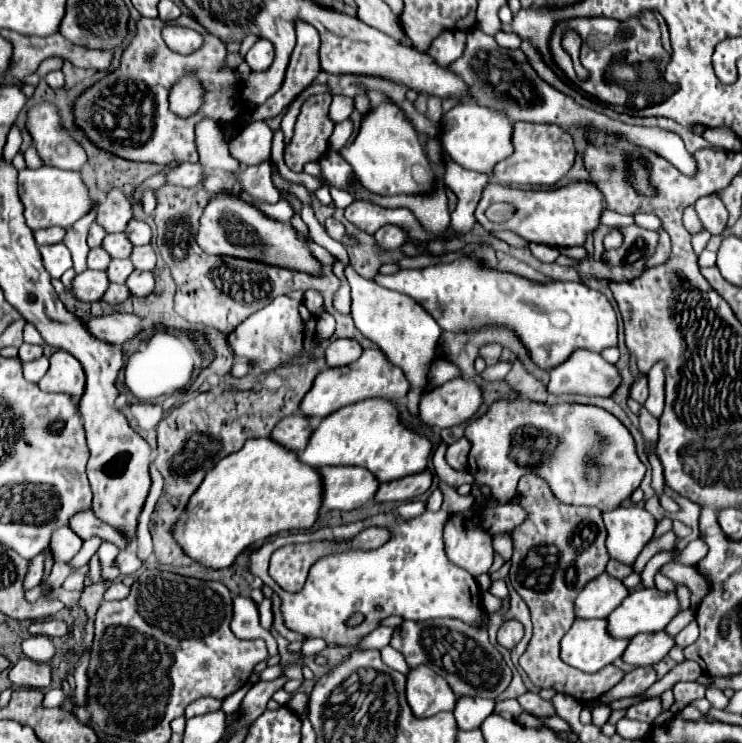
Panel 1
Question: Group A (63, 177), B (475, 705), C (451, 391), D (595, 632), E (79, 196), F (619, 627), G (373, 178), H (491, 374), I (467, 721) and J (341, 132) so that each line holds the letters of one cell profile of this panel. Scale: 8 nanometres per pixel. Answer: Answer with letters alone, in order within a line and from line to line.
A E
B I
C
D
F
G
H
J

